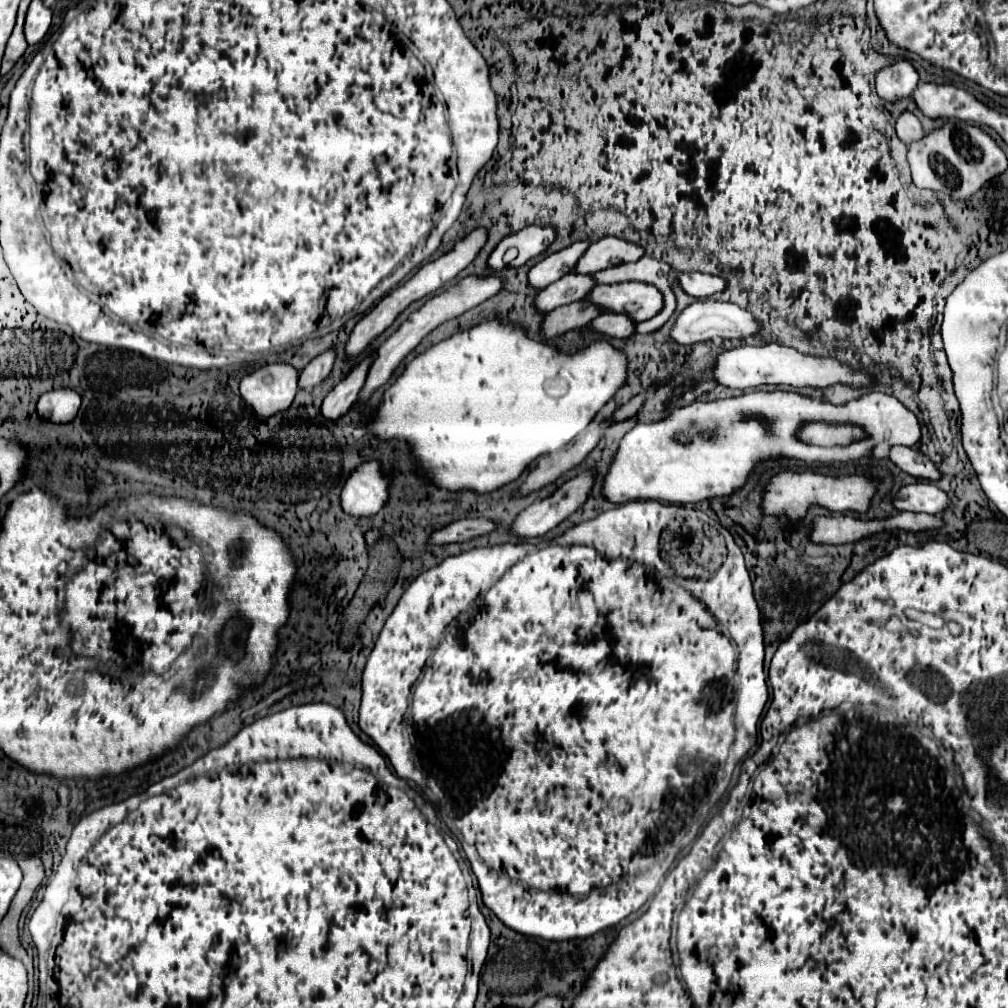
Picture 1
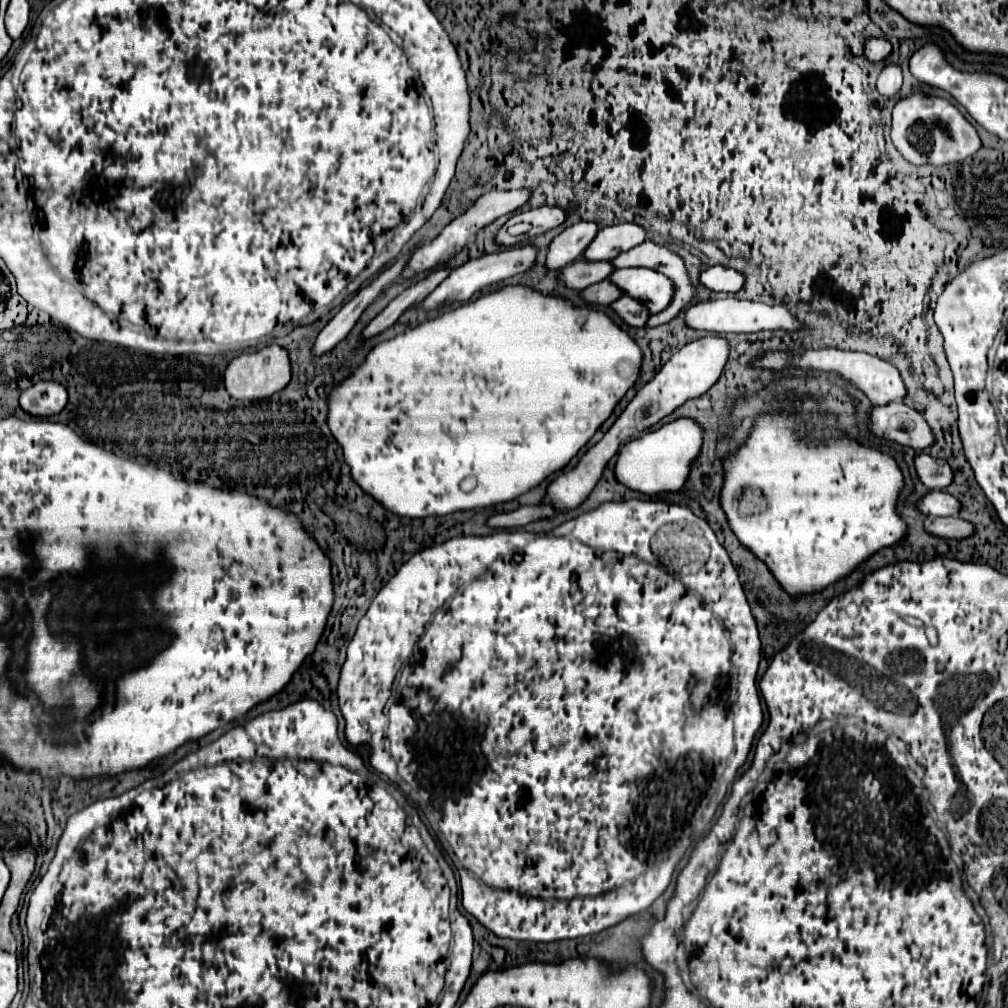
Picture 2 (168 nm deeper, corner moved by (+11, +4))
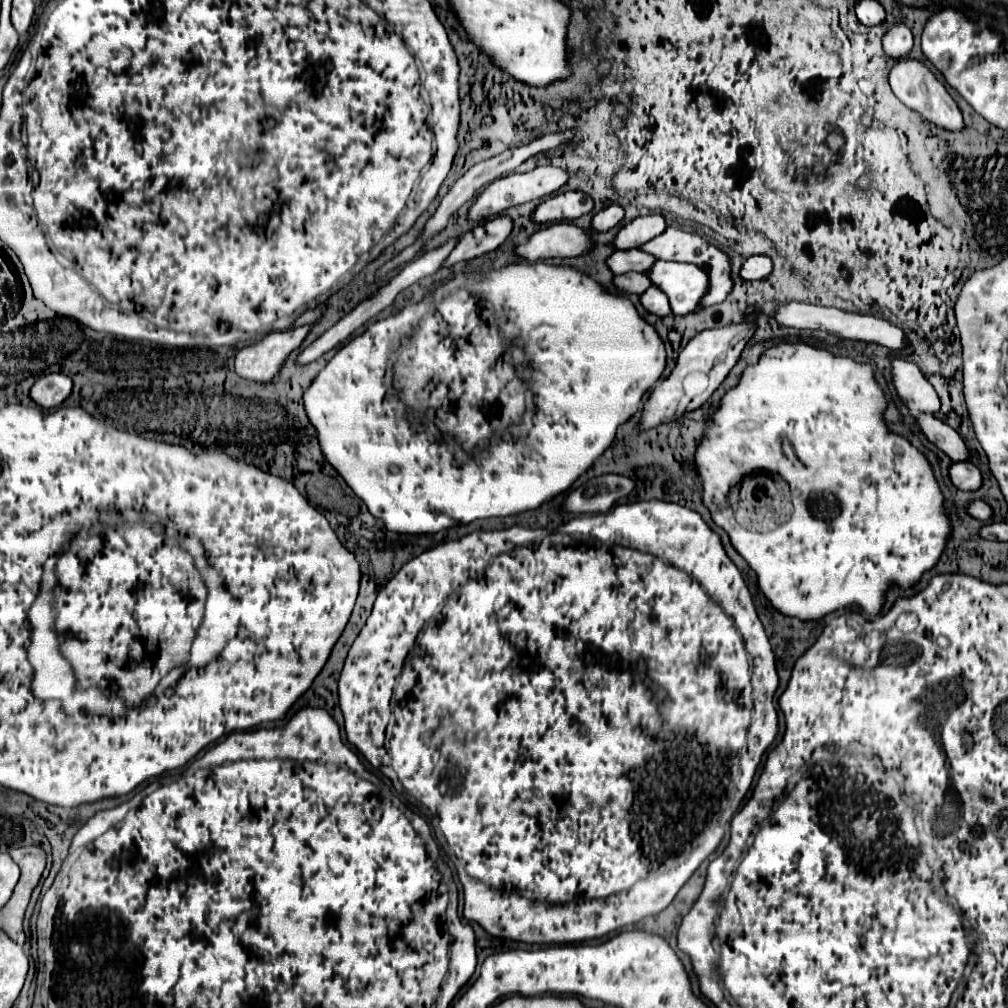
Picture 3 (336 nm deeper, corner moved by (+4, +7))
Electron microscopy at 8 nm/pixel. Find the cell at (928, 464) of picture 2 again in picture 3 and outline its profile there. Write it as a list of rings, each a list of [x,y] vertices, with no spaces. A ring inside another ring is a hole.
[[[955,462],[949,468],[949,476],[953,480],[953,484],[961,490],[979,490],[983,484],[983,476],[981,470],[971,464],[971,462]]]

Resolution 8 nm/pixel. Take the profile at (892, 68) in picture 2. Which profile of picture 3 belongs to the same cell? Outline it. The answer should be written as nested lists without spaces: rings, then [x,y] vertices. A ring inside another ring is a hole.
[[[895,22],[885,34],[883,34],[883,50],[891,58],[903,58],[913,48],[913,36],[905,22]]]

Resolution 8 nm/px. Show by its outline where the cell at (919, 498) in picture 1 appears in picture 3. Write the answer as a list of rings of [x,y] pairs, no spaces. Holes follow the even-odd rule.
[[[975,500],[975,502],[971,502],[967,510],[969,510],[969,514],[971,514],[973,518],[977,518],[977,520],[989,520],[989,518],[993,518],[993,510],[991,510],[991,506],[985,504],[983,500]]]

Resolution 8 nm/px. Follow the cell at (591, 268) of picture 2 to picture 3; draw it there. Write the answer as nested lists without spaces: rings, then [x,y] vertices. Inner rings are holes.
[[[615,250],[613,256],[607,260],[613,274],[625,274],[625,272],[647,272],[657,262],[655,256],[649,256],[649,252],[637,250]]]

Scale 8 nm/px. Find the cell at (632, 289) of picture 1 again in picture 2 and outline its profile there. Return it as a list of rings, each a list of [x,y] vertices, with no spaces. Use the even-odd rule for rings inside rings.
[[[616,269],[610,275],[612,283],[622,287],[624,295],[634,295],[634,299],[642,299],[650,313],[660,313],[672,301],[672,283],[658,271],[652,269]]]

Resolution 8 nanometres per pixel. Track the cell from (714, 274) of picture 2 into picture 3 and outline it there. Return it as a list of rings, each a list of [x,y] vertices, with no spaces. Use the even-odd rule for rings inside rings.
[[[759,254],[759,256],[751,256],[743,262],[743,268],[741,268],[741,278],[743,280],[761,280],[761,278],[767,278],[773,270],[773,262],[769,256],[765,254]]]

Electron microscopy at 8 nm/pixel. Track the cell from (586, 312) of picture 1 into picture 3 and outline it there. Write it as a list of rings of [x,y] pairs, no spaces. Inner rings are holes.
[[[627,272],[621,276],[615,276],[615,286],[627,294],[643,294],[653,282],[649,280],[647,274],[641,272]]]

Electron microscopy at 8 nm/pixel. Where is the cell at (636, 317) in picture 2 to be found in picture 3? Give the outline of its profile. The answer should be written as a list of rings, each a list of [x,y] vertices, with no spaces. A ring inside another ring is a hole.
[[[651,286],[643,296],[641,296],[641,304],[645,310],[649,310],[651,314],[657,314],[657,316],[667,316],[671,314],[671,308],[669,308],[669,298],[665,296],[665,292],[661,292],[659,288]]]

